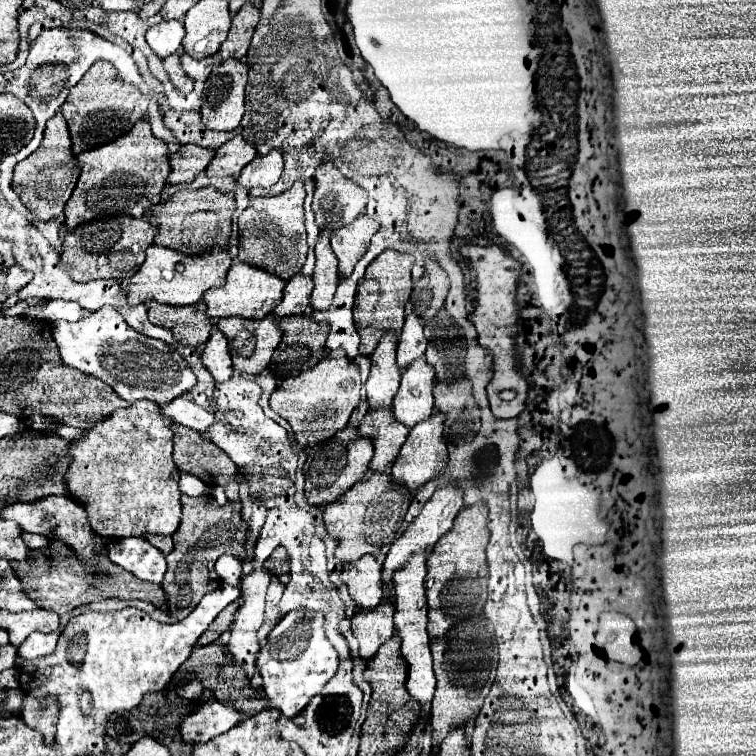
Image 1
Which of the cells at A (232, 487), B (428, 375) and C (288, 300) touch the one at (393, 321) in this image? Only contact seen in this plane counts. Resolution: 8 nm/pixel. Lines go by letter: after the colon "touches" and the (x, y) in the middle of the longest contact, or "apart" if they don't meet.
A: apart
B: apart
C: apart

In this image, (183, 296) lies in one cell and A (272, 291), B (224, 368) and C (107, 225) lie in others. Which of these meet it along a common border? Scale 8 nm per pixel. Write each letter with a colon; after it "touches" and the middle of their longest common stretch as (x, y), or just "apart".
A: touches (219, 285)
B: apart
C: touches (141, 265)

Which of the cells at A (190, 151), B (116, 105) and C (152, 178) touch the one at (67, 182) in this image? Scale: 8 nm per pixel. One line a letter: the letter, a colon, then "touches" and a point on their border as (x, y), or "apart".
A: apart
B: touches (68, 131)
C: touches (76, 182)

